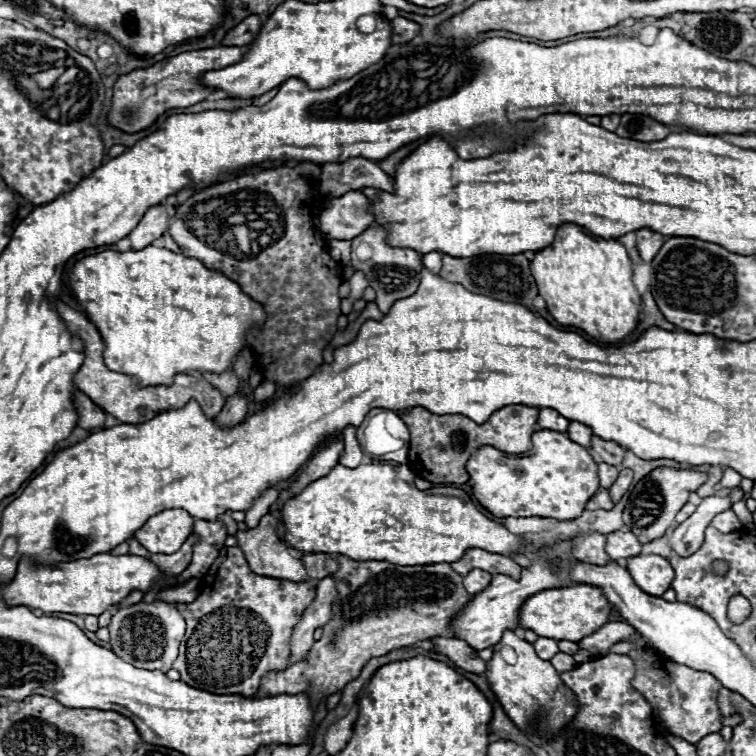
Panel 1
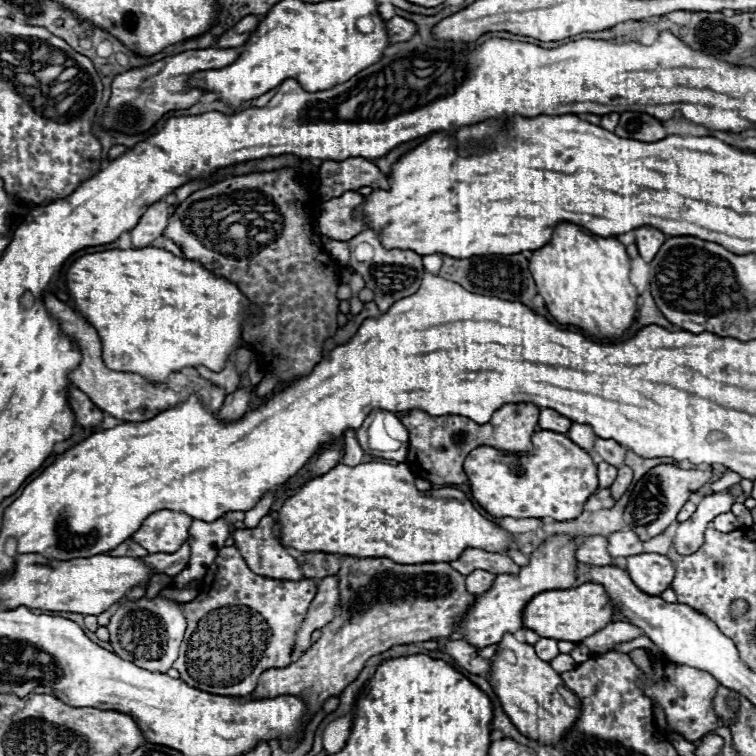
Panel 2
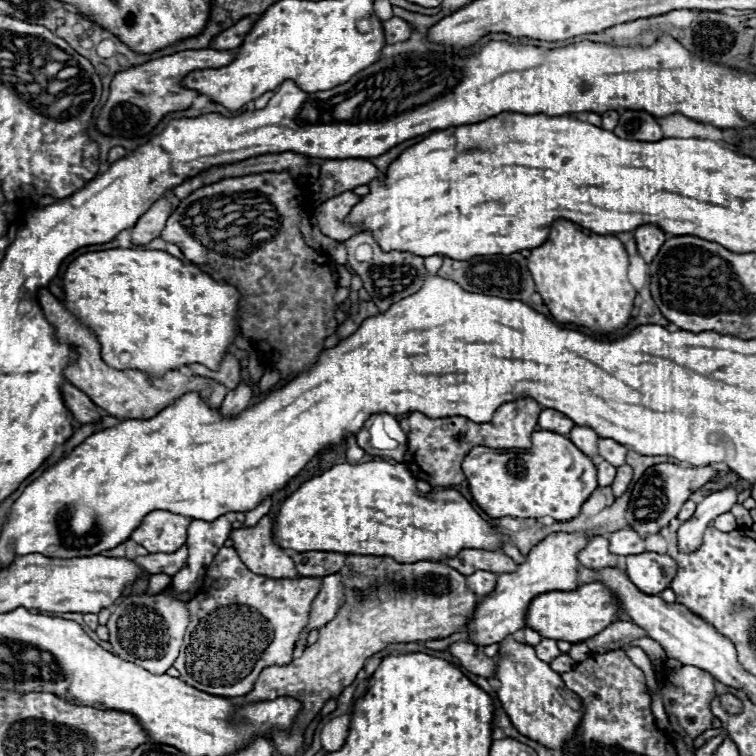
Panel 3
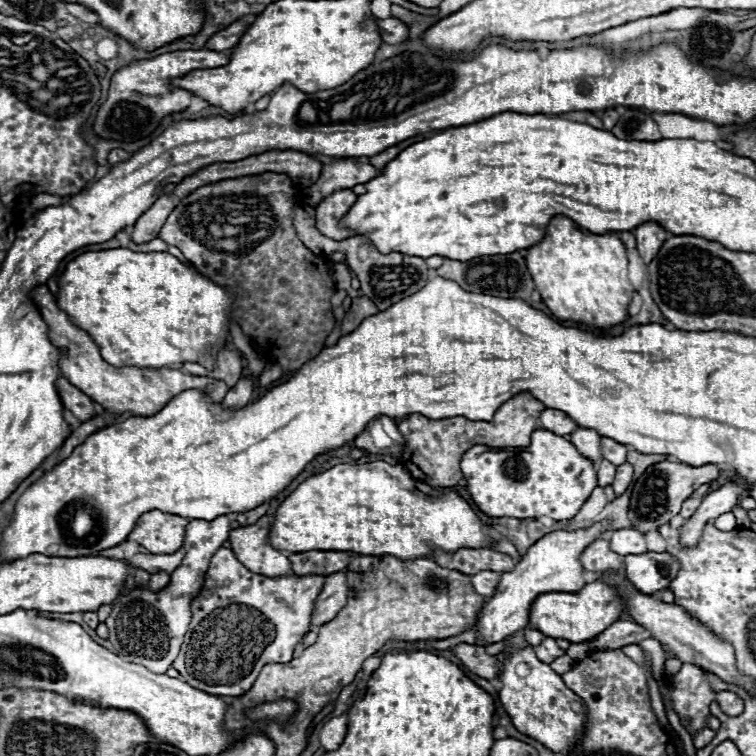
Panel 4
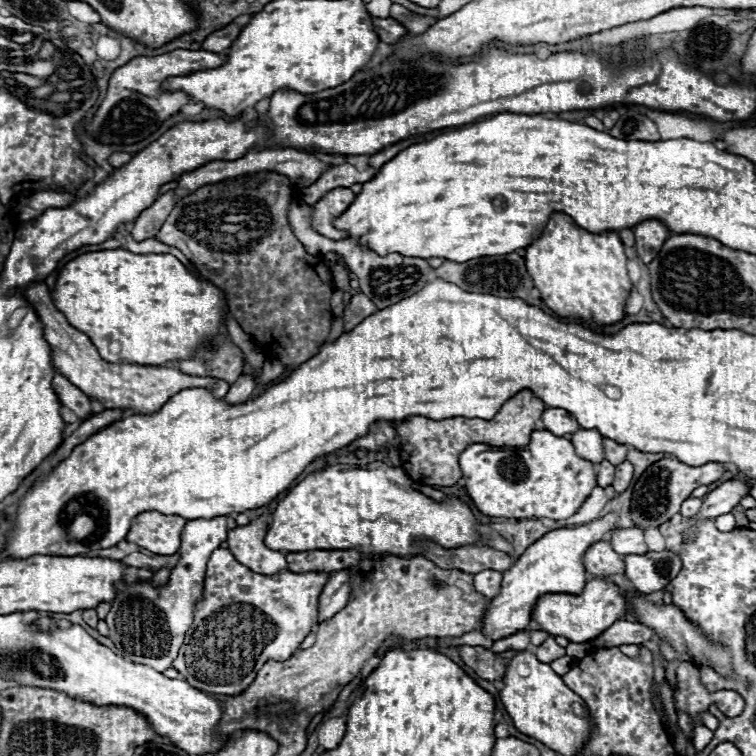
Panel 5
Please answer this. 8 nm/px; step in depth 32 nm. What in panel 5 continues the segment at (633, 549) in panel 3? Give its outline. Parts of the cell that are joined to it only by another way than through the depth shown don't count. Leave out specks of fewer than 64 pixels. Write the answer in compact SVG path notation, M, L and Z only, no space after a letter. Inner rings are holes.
M618 528L610 538L612 548L626 556L626 554L644 554L648 548L644 544L644 534L640 528Z

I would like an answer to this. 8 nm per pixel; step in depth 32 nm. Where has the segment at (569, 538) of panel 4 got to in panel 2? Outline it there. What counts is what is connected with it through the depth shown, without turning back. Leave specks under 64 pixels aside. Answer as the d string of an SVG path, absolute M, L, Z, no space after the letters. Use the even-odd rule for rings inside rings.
M556 534L550 536L544 544L540 544L532 554L526 566L520 568L516 576L512 574L498 574L494 580L492 590L476 598L472 608L468 610L466 618L460 622L458 632L466 636L466 640L476 648L486 648L492 644L498 644L506 632L516 632L522 628L522 612L530 598L534 598L540 592L546 590L568 590L578 586L576 584L576 558L574 550L580 546L580 536L566 536Z

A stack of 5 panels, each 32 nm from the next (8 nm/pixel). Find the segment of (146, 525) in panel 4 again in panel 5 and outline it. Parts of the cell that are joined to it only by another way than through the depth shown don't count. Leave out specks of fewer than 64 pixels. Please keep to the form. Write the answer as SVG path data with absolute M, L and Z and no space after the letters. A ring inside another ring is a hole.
M142 512L132 518L126 542L146 548L154 554L176 554L180 548L180 534L186 518L168 516L160 512Z

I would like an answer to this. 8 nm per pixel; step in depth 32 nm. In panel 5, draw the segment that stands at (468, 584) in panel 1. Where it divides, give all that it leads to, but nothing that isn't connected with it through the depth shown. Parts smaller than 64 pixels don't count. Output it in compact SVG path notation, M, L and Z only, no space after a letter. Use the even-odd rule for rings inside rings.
M482 570L478 574L474 574L474 586L480 594L494 598L500 594L500 586L502 586L502 572L498 570Z

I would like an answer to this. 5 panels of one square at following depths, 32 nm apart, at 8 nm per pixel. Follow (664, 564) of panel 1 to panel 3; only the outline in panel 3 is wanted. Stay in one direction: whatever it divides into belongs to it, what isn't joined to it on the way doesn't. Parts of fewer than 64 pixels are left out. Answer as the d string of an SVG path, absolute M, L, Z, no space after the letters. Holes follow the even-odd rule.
M644 552L626 556L626 574L632 584L644 594L658 594L670 586L678 564L668 554Z

